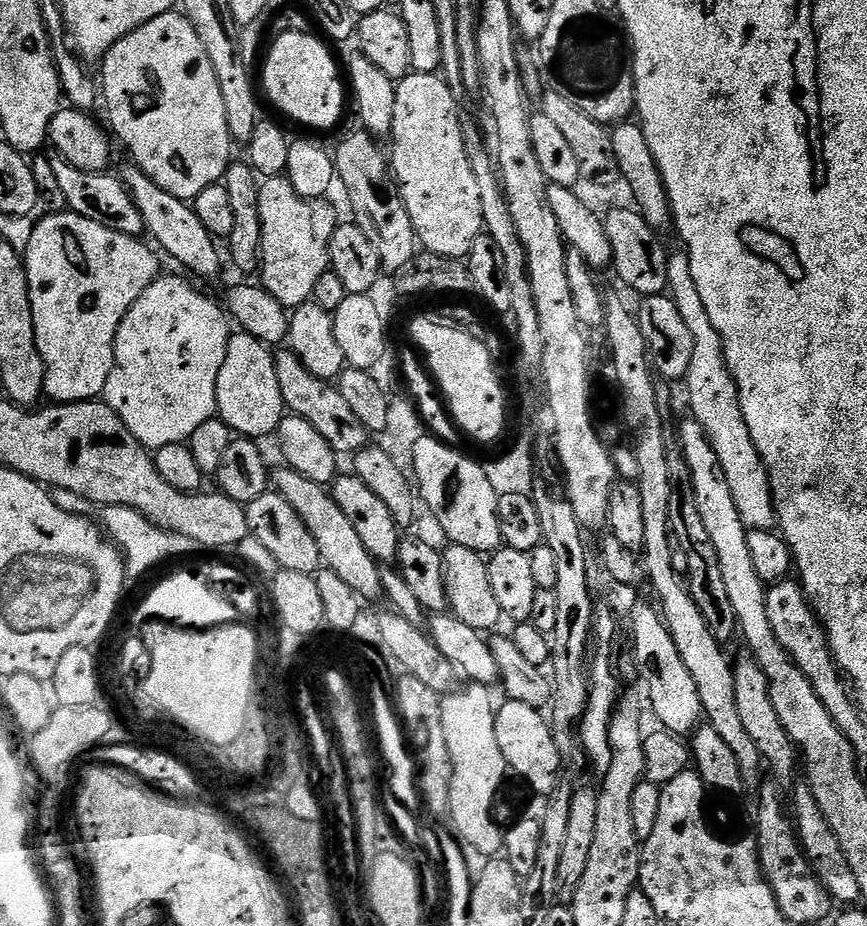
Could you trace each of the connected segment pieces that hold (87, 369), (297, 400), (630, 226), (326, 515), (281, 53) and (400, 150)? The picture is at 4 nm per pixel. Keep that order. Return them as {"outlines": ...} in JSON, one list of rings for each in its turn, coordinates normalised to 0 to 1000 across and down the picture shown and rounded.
{"outlines":[[[[73,228],[42,238],[35,266],[30,266],[25,275],[35,305],[39,361],[52,392],[54,431],[66,436],[93,436],[96,432],[119,429],[127,400],[134,393],[134,362],[141,343],[145,343],[150,330],[186,297],[186,278],[174,262],[165,263],[165,258],[127,248],[104,235],[95,235],[89,229]]],[[[323,378],[317,381],[318,398],[321,400],[321,417],[325,417],[325,430],[328,431],[329,442],[338,449],[353,451],[376,477],[393,494],[409,494],[411,489],[426,483],[427,469],[422,460],[418,460],[416,454],[408,448],[408,443],[394,430],[391,418],[386,414],[368,410],[353,395],[348,393],[336,378]]],[[[732,224],[710,225],[696,234],[697,247],[706,266],[706,289],[710,298],[724,311],[735,315],[735,321],[759,320],[772,314],[772,269],[766,269],[762,256],[747,243]]],[[[323,503],[319,510],[317,506],[313,511],[311,523],[321,533],[325,533],[325,538],[330,538],[330,542],[334,542],[334,546],[339,546],[339,551],[344,551],[344,557],[362,577],[362,585],[367,585],[370,606],[381,616],[385,616],[390,624],[398,626],[421,649],[444,643],[438,623],[439,610],[429,602],[427,594],[418,590],[418,581],[413,581],[413,576],[408,573],[408,564],[399,559],[394,546],[390,546],[375,524],[358,521],[358,516],[348,516],[348,512],[331,503]]],[[[343,35],[318,39],[315,44],[304,65],[304,95],[310,106],[346,134],[356,134],[360,138],[385,137],[397,121],[399,91],[393,75],[392,78],[388,75],[379,49],[368,38]]],[[[475,78],[457,91],[454,132],[450,151],[450,186],[473,231],[481,260],[493,271],[506,276],[535,279],[549,266],[549,259],[558,251],[558,237],[556,210],[551,192],[547,192],[547,184],[540,174],[533,124],[531,125],[531,117],[526,112],[529,112],[528,105],[521,100],[511,81],[501,78]]]]}

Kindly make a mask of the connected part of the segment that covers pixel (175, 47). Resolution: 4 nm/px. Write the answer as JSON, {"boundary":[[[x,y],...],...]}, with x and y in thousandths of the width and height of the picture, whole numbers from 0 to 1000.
{"boundary":[[[200,11],[178,19],[173,24],[168,24],[164,28],[159,28],[159,32],[145,37],[145,41],[137,43],[126,56],[119,57],[118,65],[120,65],[118,112],[125,116],[125,130],[129,133],[130,139],[128,138],[128,141],[131,147],[131,141],[134,141],[135,148],[133,147],[133,150],[135,152],[138,150],[148,159],[149,166],[152,167],[151,176],[156,180],[163,181],[174,194],[182,197],[182,201],[187,201],[187,205],[191,205],[196,210],[218,218],[225,217],[226,212],[233,210],[233,205],[238,205],[243,199],[255,198],[260,193],[260,186],[269,172],[268,160],[270,160],[270,152],[262,136],[261,114],[257,113],[256,97],[253,95],[247,71],[243,70],[239,54],[233,50],[232,42],[228,41],[224,28],[220,27],[216,18],[206,12]]]}

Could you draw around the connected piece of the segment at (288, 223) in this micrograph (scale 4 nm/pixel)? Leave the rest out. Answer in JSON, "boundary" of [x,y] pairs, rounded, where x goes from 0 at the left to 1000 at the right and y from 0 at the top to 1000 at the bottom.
{"boundary":[[[328,188],[308,191],[299,204],[302,255],[298,298],[304,301],[304,312],[316,317],[328,333],[339,335],[360,324],[367,300],[379,293],[378,267],[390,244],[390,230],[377,215],[354,216],[345,212]]]}

